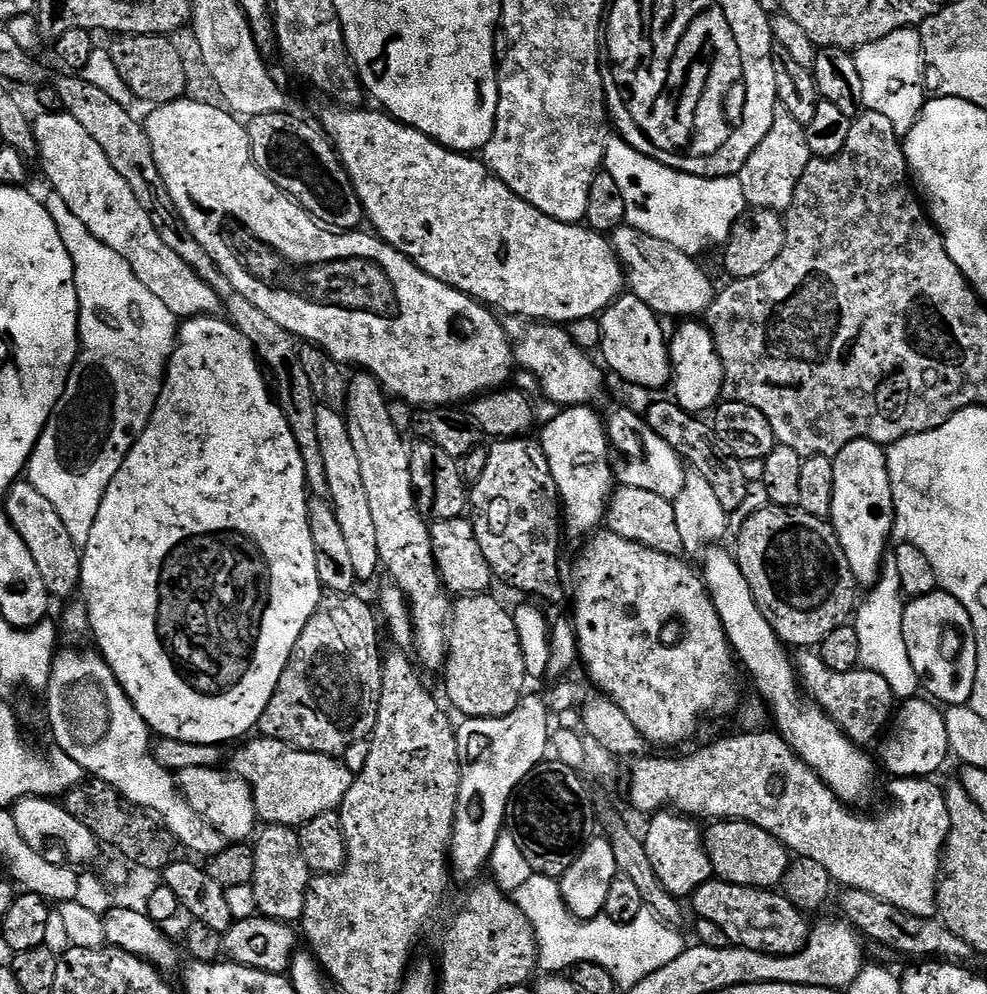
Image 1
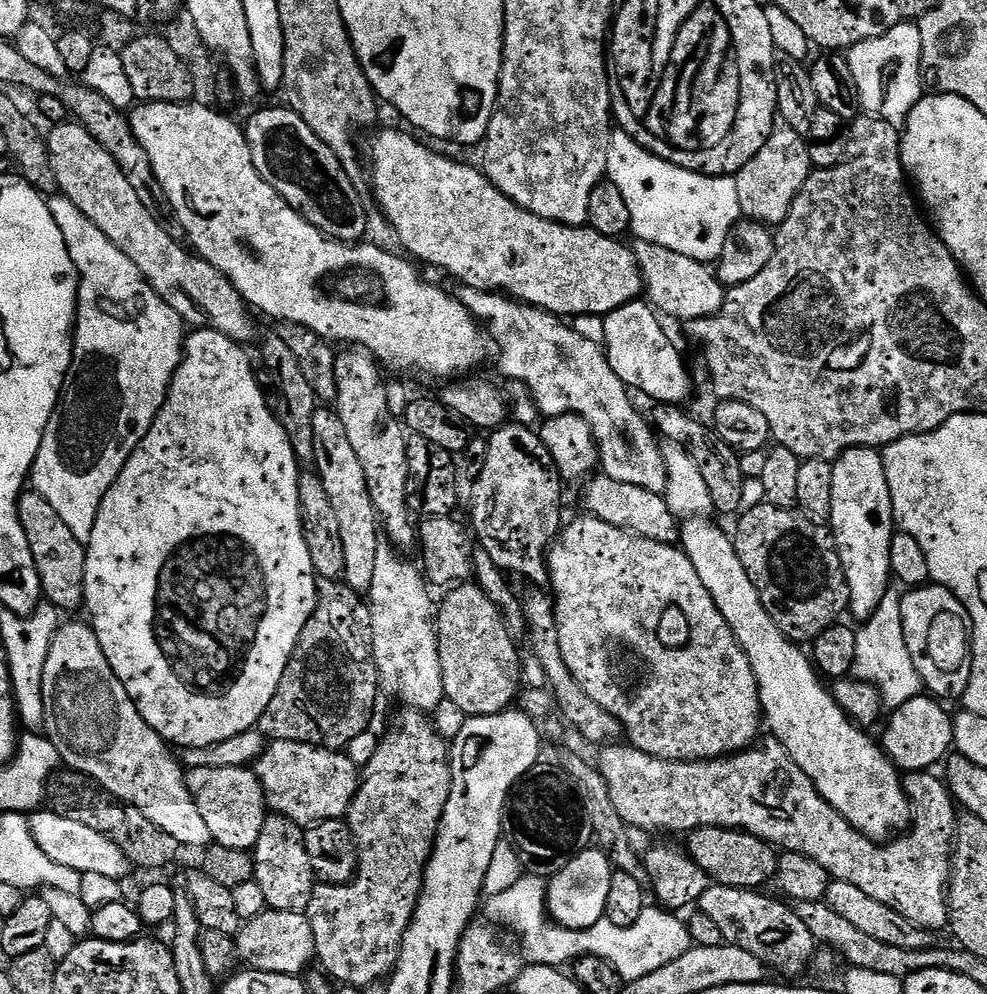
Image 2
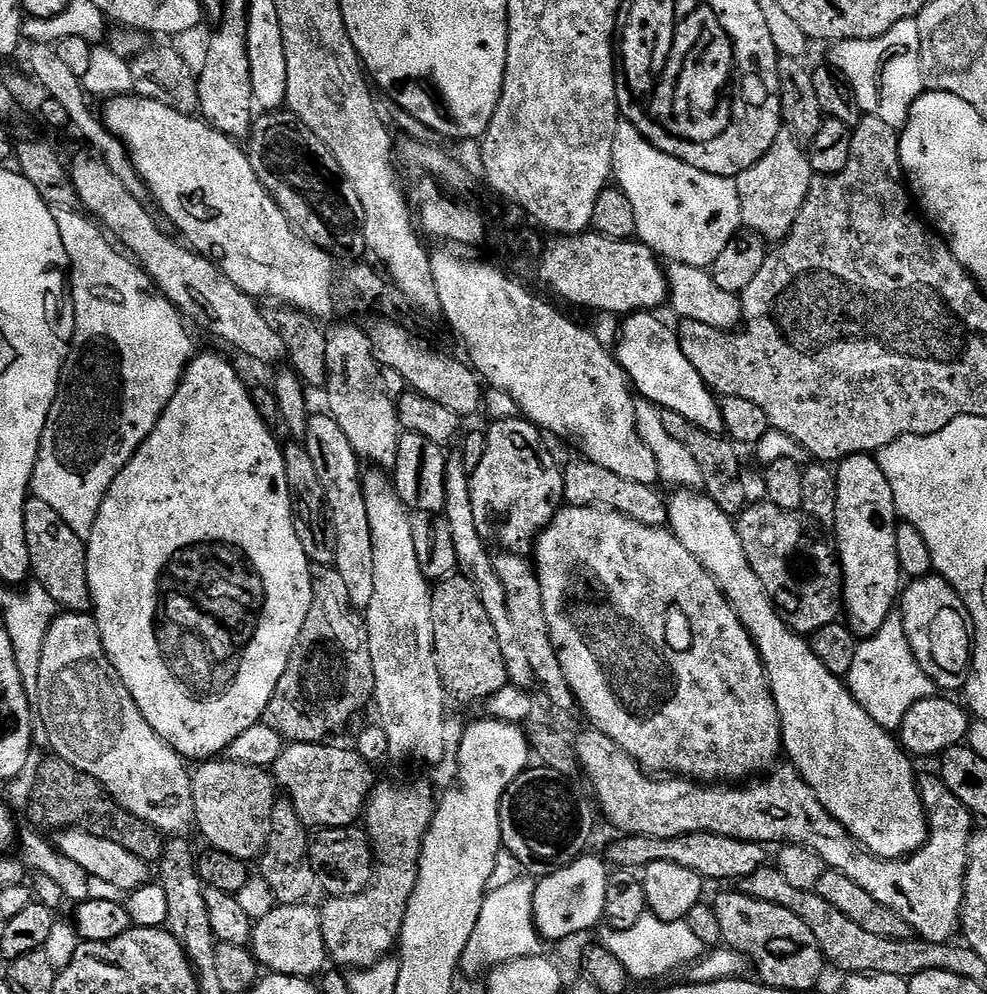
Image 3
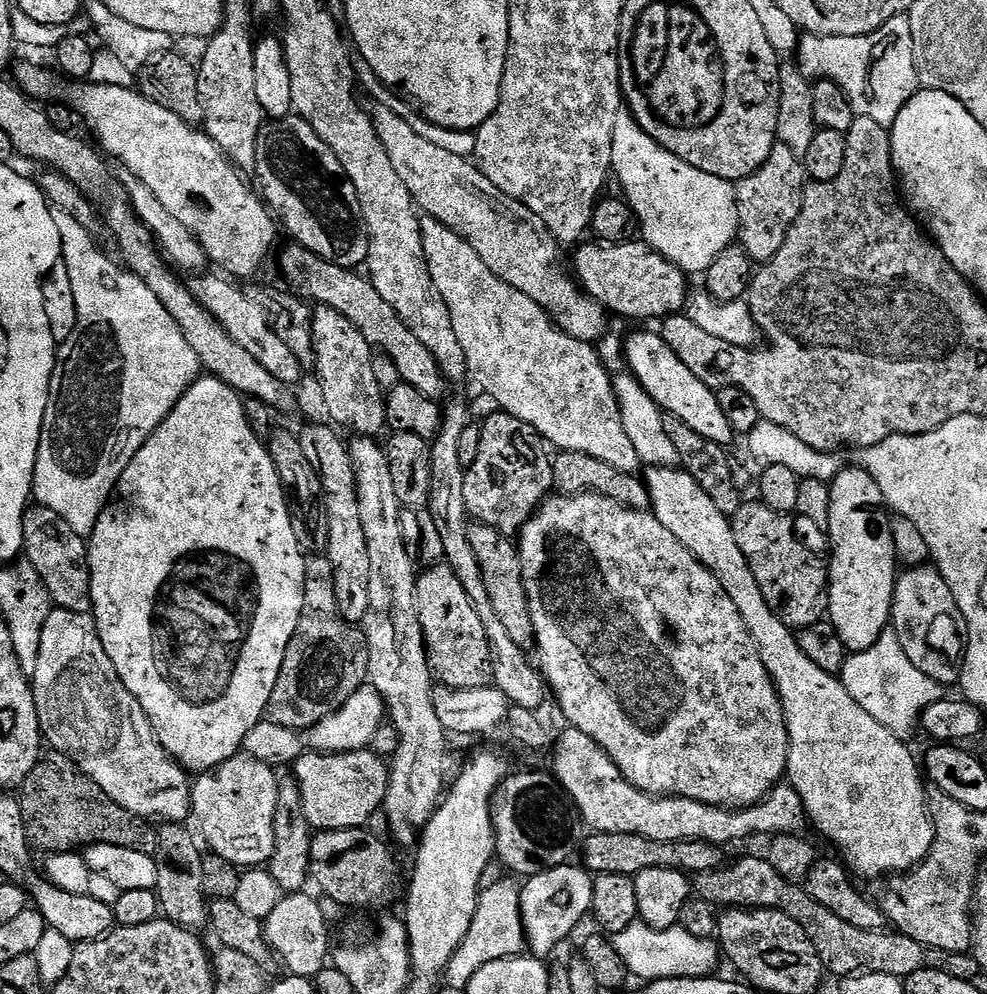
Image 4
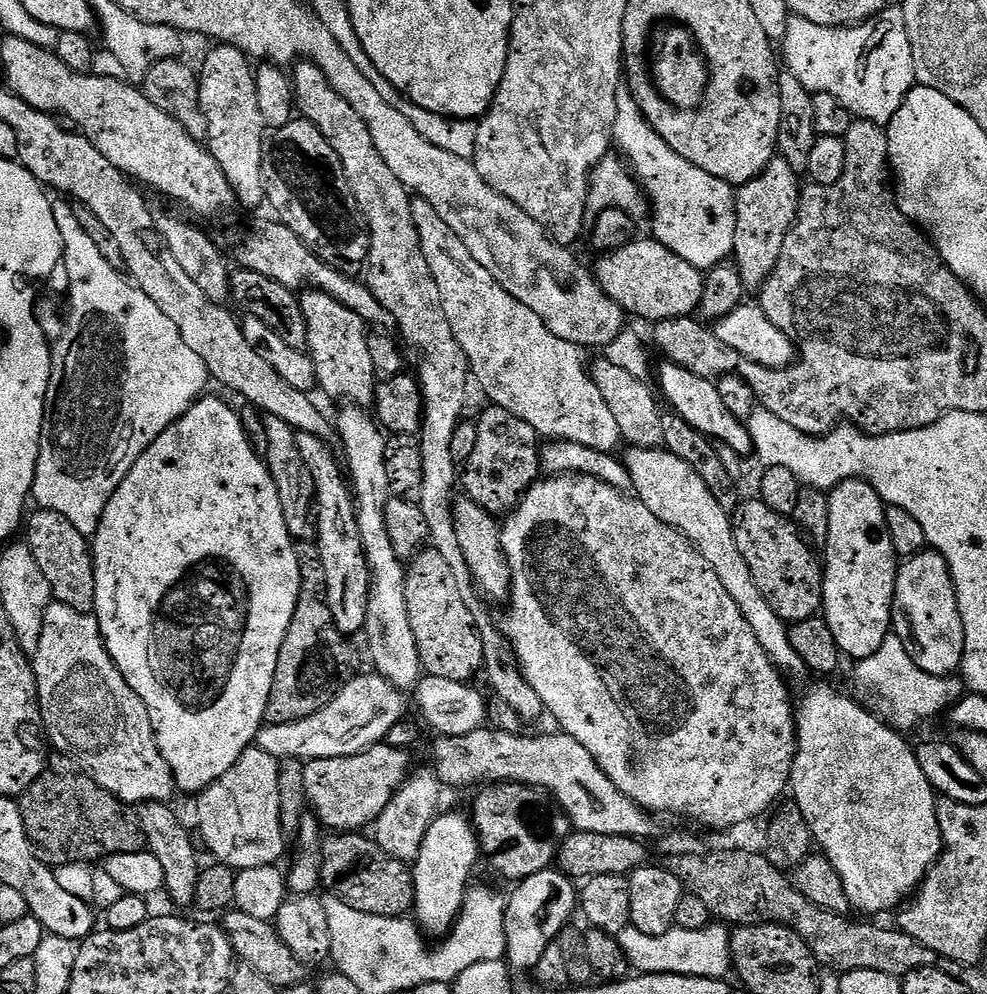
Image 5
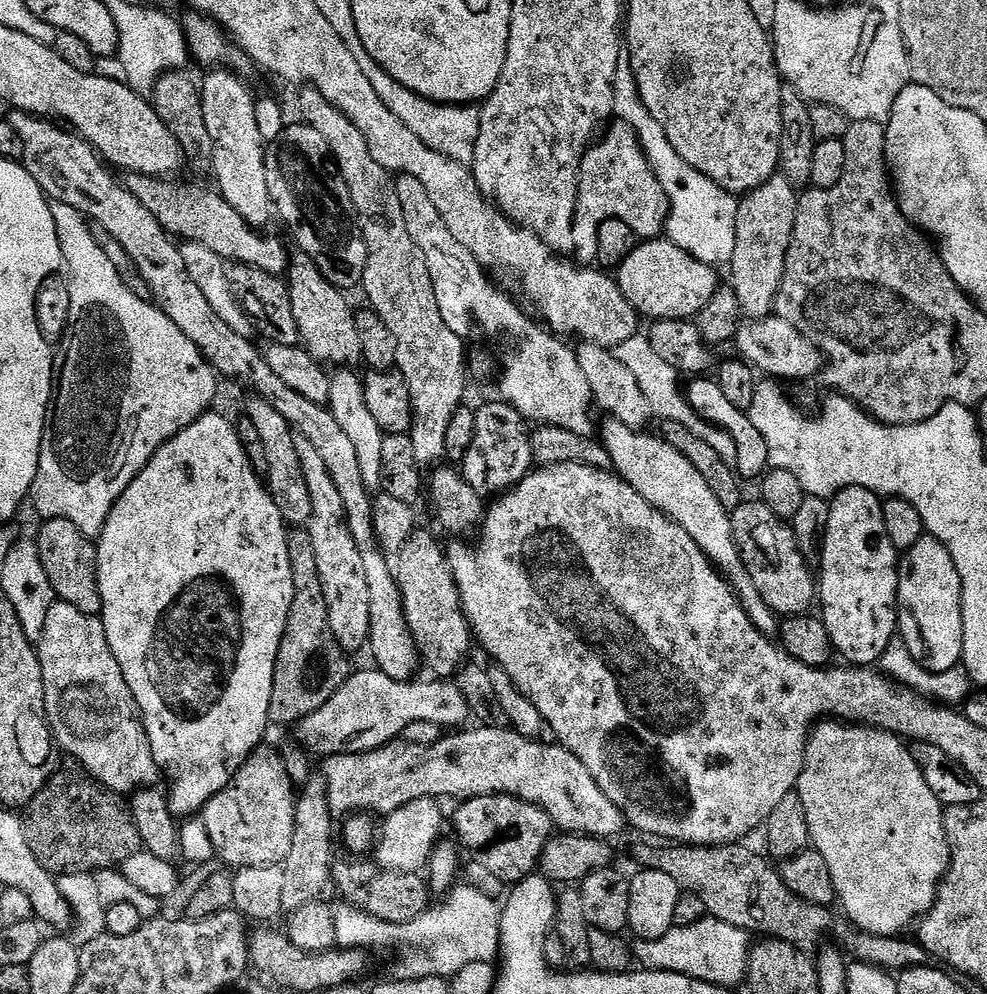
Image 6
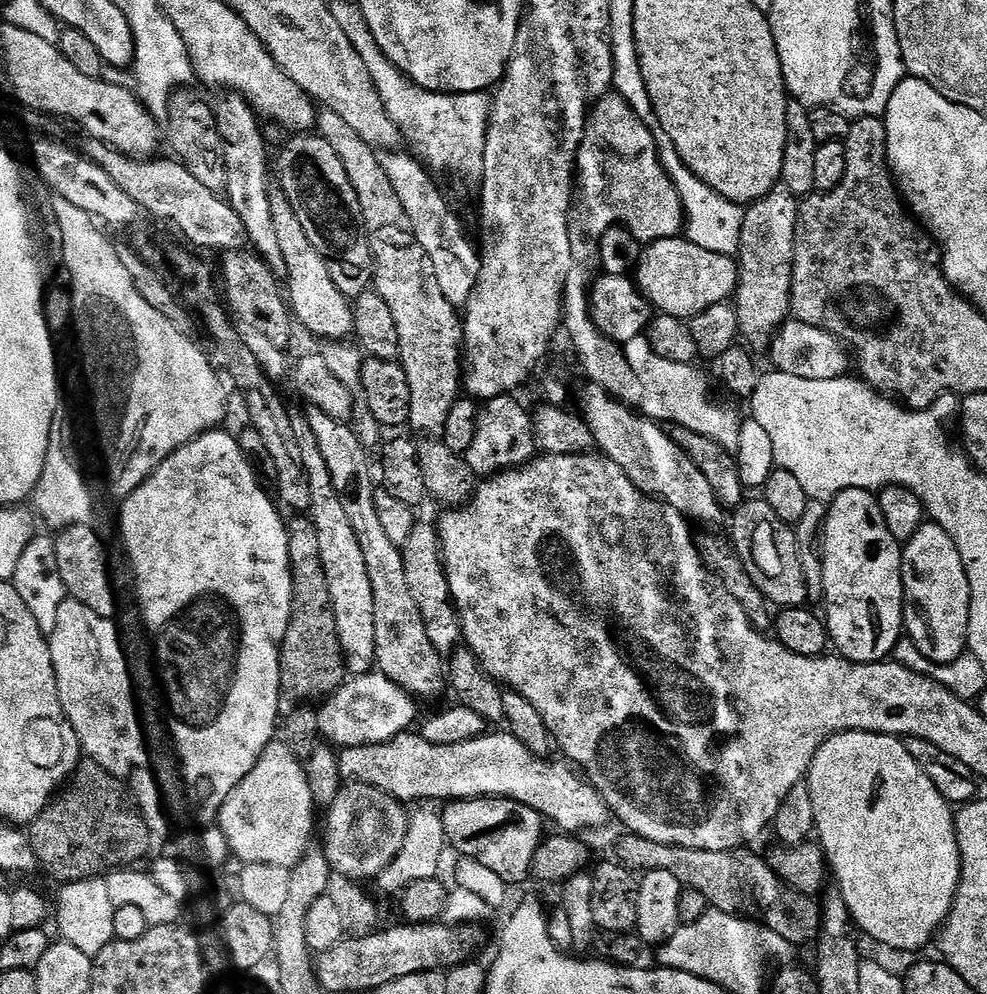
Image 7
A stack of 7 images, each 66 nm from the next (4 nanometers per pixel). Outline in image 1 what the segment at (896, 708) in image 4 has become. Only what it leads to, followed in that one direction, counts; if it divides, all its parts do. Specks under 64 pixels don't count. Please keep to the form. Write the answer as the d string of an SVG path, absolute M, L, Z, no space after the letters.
M885 559L880 578L871 585L868 597L863 597L854 616L854 627L858 634L860 665L865 671L874 672L886 678L897 699L913 699L920 690L920 679L910 664L909 651L902 638L902 618L905 599L902 597L901 582L895 559Z

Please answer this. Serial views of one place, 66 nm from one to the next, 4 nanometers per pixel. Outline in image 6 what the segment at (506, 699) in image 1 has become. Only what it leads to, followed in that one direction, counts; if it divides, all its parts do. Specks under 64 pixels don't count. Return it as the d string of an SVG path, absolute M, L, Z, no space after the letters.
M416 530L395 557L394 571L396 584L404 595L404 617L408 619L408 629L420 649L423 663L432 667L433 677L455 677L468 660L468 651L474 648L474 637L460 607L460 592L448 569L445 549L442 544L440 548L430 533Z

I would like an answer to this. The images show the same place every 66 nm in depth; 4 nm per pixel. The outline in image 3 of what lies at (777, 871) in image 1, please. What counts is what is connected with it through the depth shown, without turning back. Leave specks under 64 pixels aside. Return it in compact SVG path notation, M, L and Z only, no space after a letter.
M695 832L678 838L654 838L653 836L621 835L606 849L606 856L620 870L642 870L654 862L674 862L678 866L686 866L686 870L694 870L706 882L712 880L745 880L759 868L765 867L765 845L746 842L738 838L726 838L722 834Z

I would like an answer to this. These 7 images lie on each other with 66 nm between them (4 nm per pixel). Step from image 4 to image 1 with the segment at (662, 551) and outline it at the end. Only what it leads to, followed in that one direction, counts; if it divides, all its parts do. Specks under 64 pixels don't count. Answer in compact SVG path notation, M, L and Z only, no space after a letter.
M600 530L587 541L588 549L584 557L576 564L576 576L580 581L576 584L576 641L580 647L579 663L584 664L588 676L601 688L607 699L613 700L618 706L622 706L623 712L630 717L630 722L638 726L641 734L648 739L649 745L656 744L684 744L700 728L700 719L708 716L712 711L732 712L739 709L740 688L736 685L736 668L738 661L732 651L732 644L724 633L724 623L718 618L718 610L714 602L708 596L708 589L704 587L703 579L687 564L687 559L662 554L658 550L650 550L636 542L630 542L618 534L607 530Z

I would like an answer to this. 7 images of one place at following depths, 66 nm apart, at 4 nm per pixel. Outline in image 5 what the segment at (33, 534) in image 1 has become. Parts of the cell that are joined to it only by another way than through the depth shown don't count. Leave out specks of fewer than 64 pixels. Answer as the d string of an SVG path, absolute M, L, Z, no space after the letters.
M36 510L26 520L27 527L40 528L40 540L44 545L38 548L36 557L38 566L46 574L46 582L50 582L52 595L61 604L69 604L74 610L91 613L96 603L96 587L94 586L94 570L92 569L92 550L89 541L84 540L84 532L69 524L68 519L57 512Z

